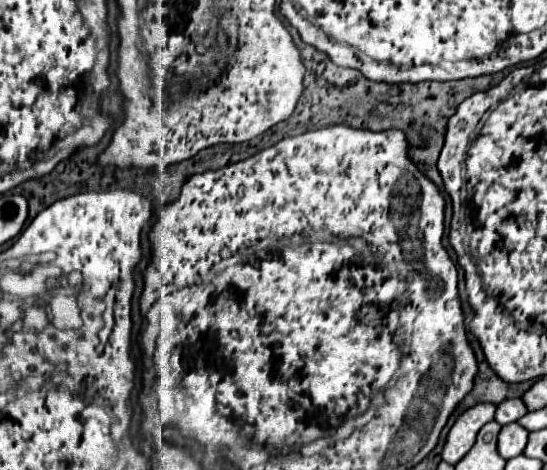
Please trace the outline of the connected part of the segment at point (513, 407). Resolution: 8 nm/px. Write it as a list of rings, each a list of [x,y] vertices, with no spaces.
[[[511,398],[511,400],[503,400],[501,404],[497,404],[497,412],[495,412],[495,420],[499,420],[499,424],[509,424],[509,422],[517,422],[521,416],[527,414],[527,406],[523,404],[521,398]]]

